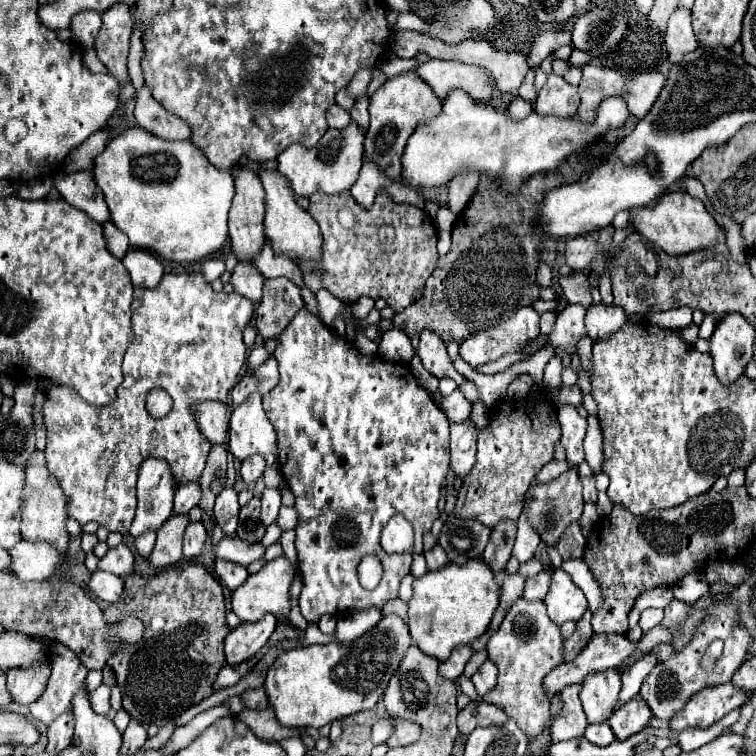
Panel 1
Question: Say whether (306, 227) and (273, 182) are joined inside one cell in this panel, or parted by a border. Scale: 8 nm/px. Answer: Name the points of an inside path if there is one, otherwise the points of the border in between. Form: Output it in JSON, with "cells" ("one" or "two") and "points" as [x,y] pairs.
{"cells":"one","points":[[279,204]]}

